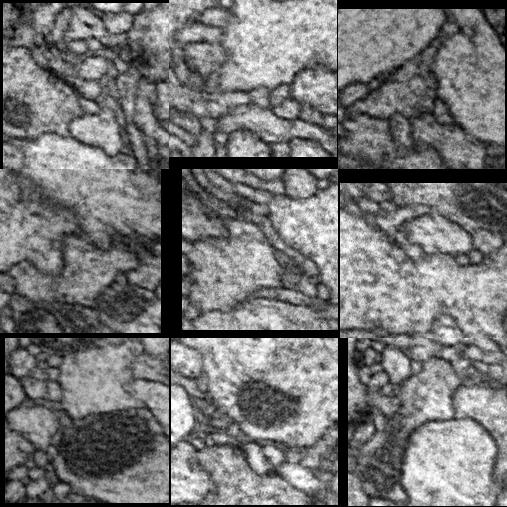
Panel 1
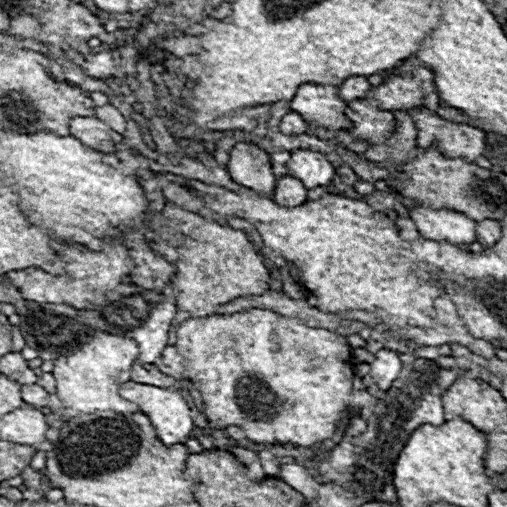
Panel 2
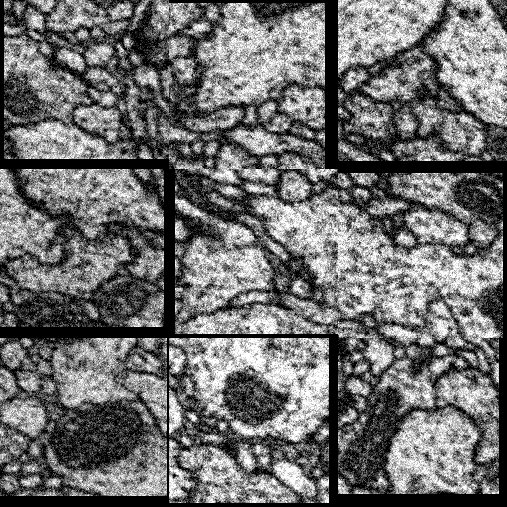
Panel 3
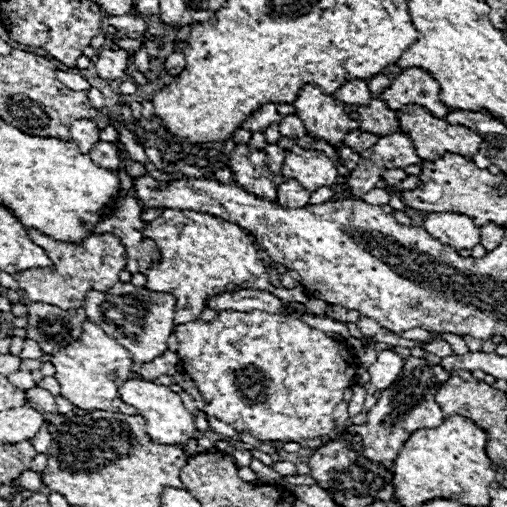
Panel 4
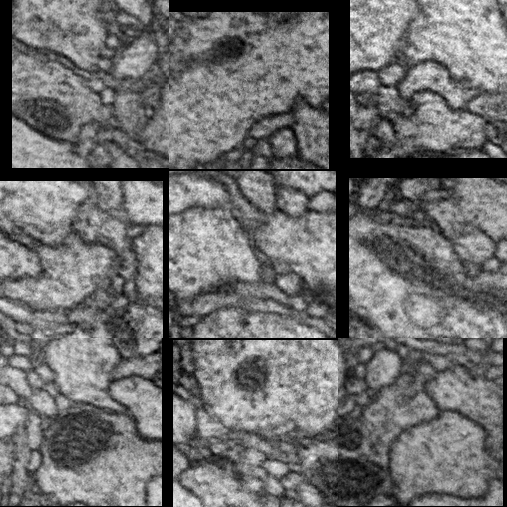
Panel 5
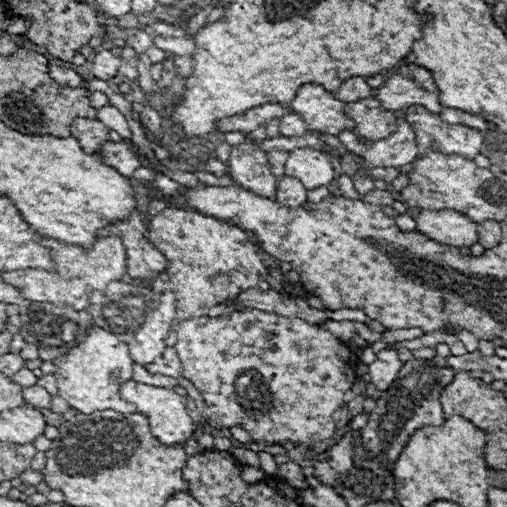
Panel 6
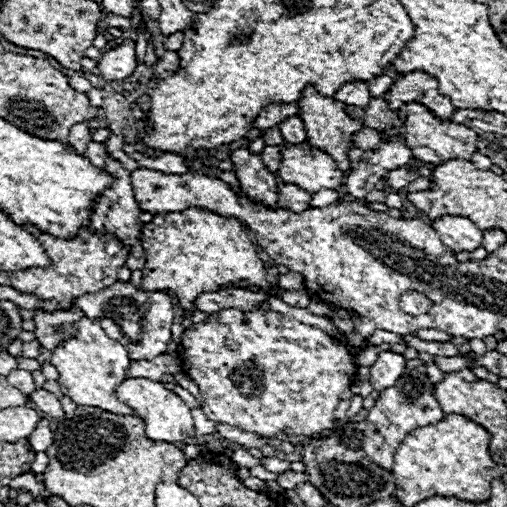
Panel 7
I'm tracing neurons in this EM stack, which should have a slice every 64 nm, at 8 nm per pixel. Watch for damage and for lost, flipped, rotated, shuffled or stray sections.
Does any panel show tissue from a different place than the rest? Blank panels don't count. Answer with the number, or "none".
none

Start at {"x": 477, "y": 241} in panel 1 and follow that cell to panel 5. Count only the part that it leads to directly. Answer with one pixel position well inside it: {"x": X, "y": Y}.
{"x": 506, "y": 250}

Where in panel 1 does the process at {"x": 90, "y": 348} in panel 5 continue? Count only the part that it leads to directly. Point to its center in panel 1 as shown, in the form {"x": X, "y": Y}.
{"x": 94, "y": 381}

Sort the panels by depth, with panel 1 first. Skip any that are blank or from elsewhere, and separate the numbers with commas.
1, 3, 2, 6, 4, 7, 5

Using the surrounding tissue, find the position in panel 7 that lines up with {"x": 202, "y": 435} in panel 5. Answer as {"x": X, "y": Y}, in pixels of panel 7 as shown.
{"x": 199, "y": 433}

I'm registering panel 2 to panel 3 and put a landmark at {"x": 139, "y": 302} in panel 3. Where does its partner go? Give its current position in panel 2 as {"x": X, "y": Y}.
{"x": 145, "y": 314}

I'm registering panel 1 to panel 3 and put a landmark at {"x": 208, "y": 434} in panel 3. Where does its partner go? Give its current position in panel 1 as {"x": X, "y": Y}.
{"x": 218, "y": 436}

